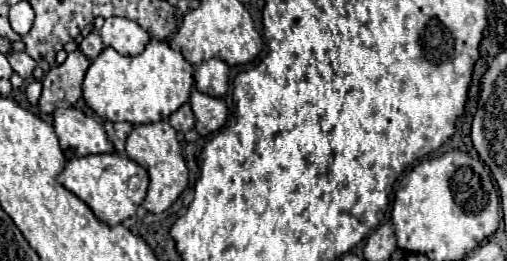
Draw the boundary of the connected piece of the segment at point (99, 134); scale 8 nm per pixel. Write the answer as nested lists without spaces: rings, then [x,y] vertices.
[[[58,108],[54,112],[54,130],[66,158],[114,150],[102,124],[78,108]]]

